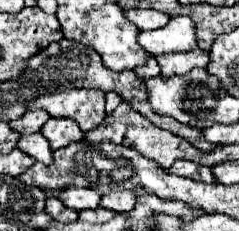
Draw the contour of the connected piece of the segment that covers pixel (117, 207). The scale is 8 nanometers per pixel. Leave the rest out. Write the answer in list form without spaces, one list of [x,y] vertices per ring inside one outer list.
[[[113,191],[101,197],[101,207],[111,209],[115,213],[127,213],[135,207],[135,201],[137,197],[133,195],[133,191]]]

